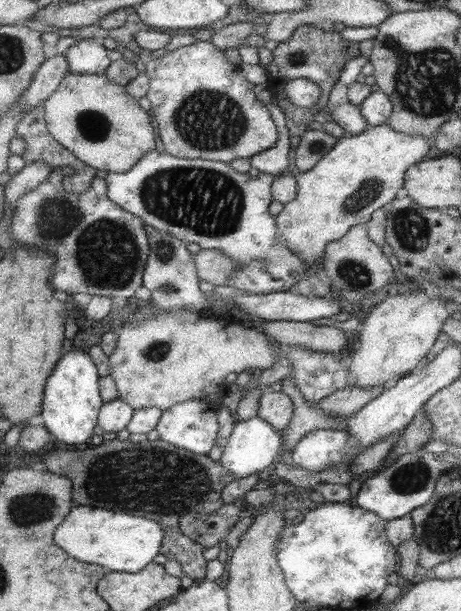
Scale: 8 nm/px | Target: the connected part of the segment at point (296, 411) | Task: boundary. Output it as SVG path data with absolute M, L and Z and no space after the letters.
M285 378L282 382L282 391L291 398L293 413L290 426L284 430L283 449L292 450L300 439L310 431L323 431L331 428L344 429L346 420L341 417L325 415L305 401L298 390L293 378Z

